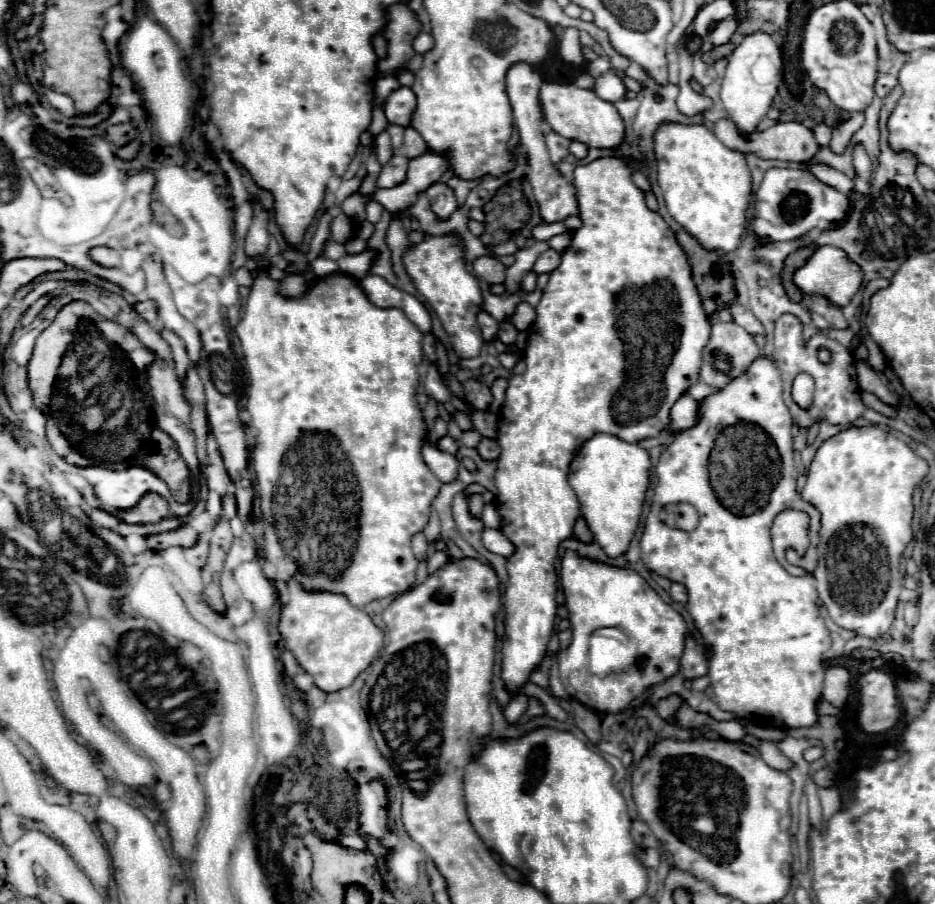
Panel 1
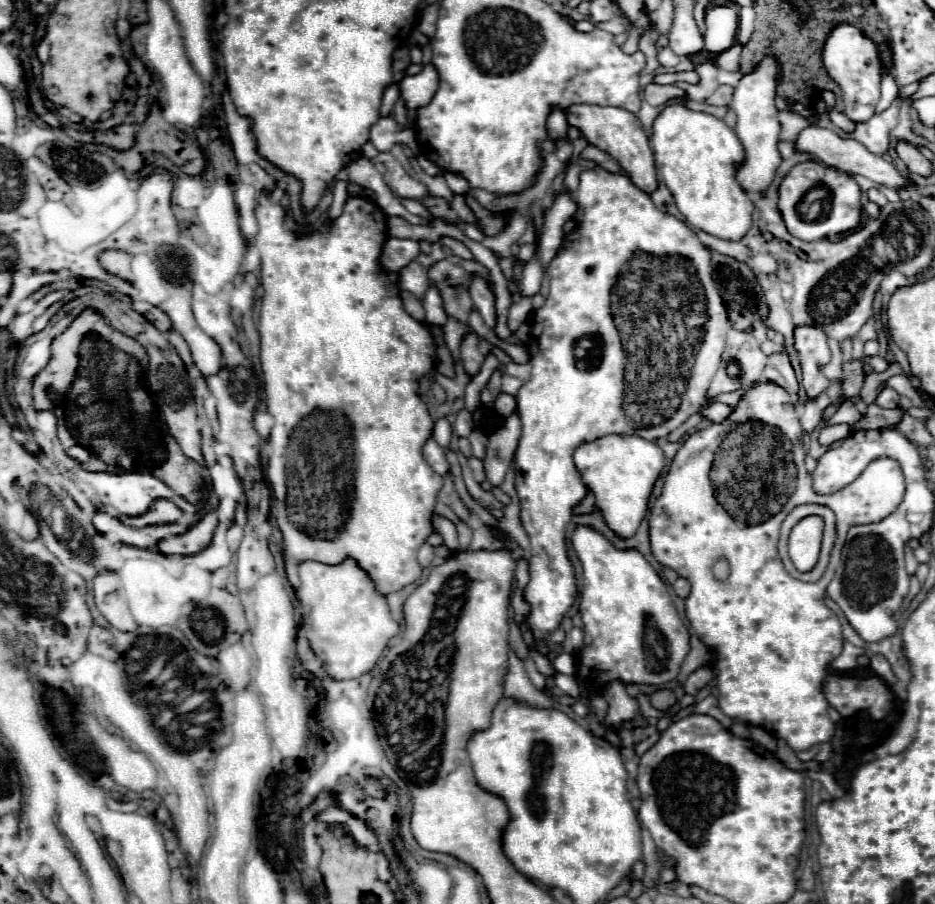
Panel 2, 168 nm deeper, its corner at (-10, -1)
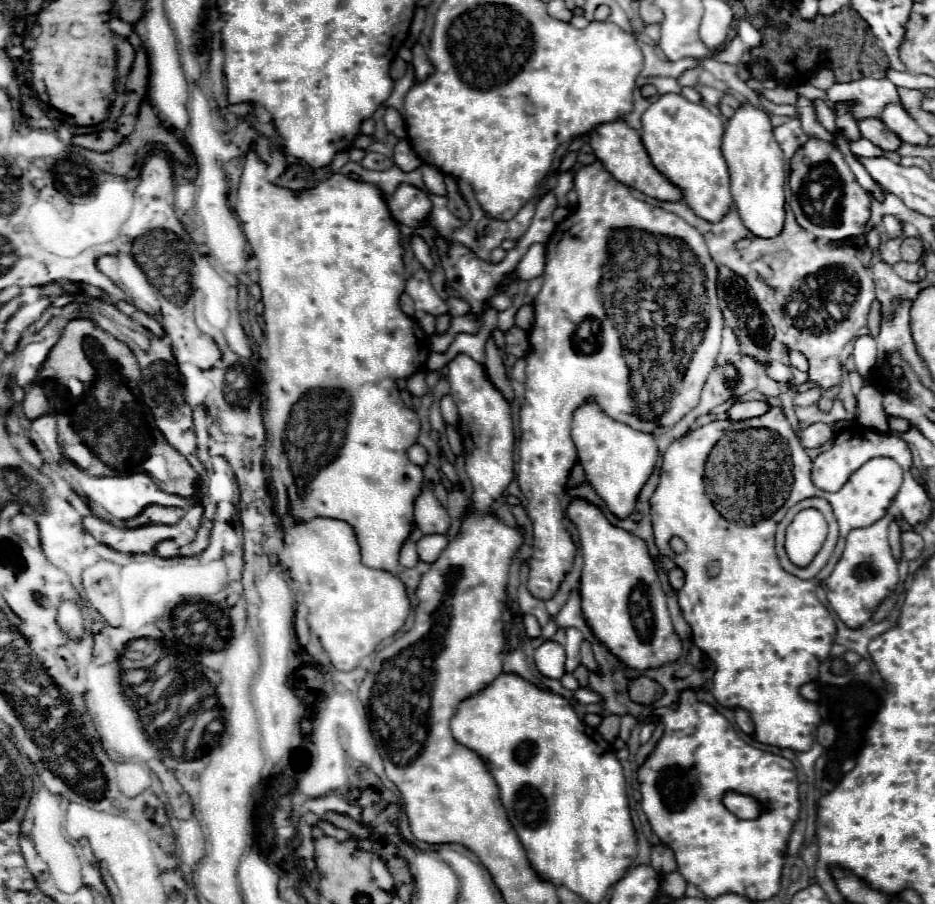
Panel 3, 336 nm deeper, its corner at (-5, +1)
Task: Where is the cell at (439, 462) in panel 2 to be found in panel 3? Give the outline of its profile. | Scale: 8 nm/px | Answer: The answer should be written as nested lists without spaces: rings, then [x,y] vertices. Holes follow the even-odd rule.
[[[415,443],[415,445],[407,451],[407,455],[409,455],[409,459],[411,459],[415,465],[421,465],[421,467],[429,461],[429,453],[427,453],[427,449],[425,449],[421,443]]]

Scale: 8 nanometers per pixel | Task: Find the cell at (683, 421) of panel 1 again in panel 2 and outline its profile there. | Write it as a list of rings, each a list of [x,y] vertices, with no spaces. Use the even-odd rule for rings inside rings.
[[[712,403],[708,407],[702,407],[704,417],[710,419],[710,421],[714,421],[714,423],[722,423],[730,415],[730,411],[734,411],[734,407],[726,405],[726,403]]]

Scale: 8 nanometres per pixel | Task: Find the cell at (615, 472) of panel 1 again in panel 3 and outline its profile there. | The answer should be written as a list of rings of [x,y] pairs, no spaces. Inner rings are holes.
[[[585,403],[573,415],[571,439],[577,447],[577,457],[581,467],[585,469],[587,483],[597,491],[597,495],[605,501],[605,505],[617,519],[629,517],[629,513],[633,513],[635,509],[637,495],[649,479],[659,457],[653,435],[613,421],[595,403]]]

